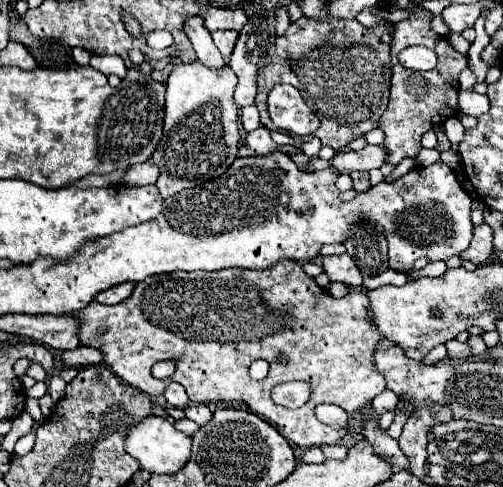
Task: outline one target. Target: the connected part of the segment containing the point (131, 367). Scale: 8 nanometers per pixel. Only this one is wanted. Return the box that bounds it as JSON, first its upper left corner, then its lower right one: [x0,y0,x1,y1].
[72,259,386,447]

